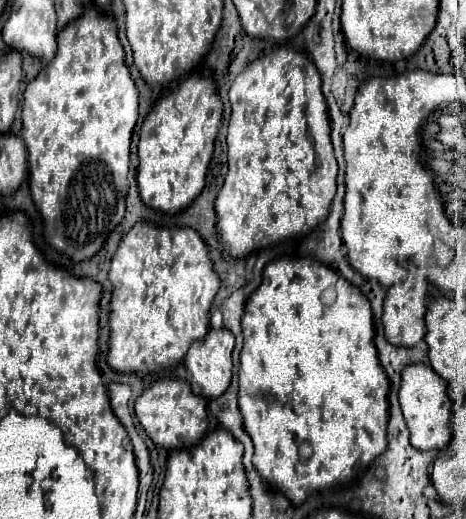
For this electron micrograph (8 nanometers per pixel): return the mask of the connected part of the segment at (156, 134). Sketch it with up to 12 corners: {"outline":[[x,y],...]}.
{"outline":[[192,74],[142,124],[142,202],[178,214],[202,192],[222,120]]}

